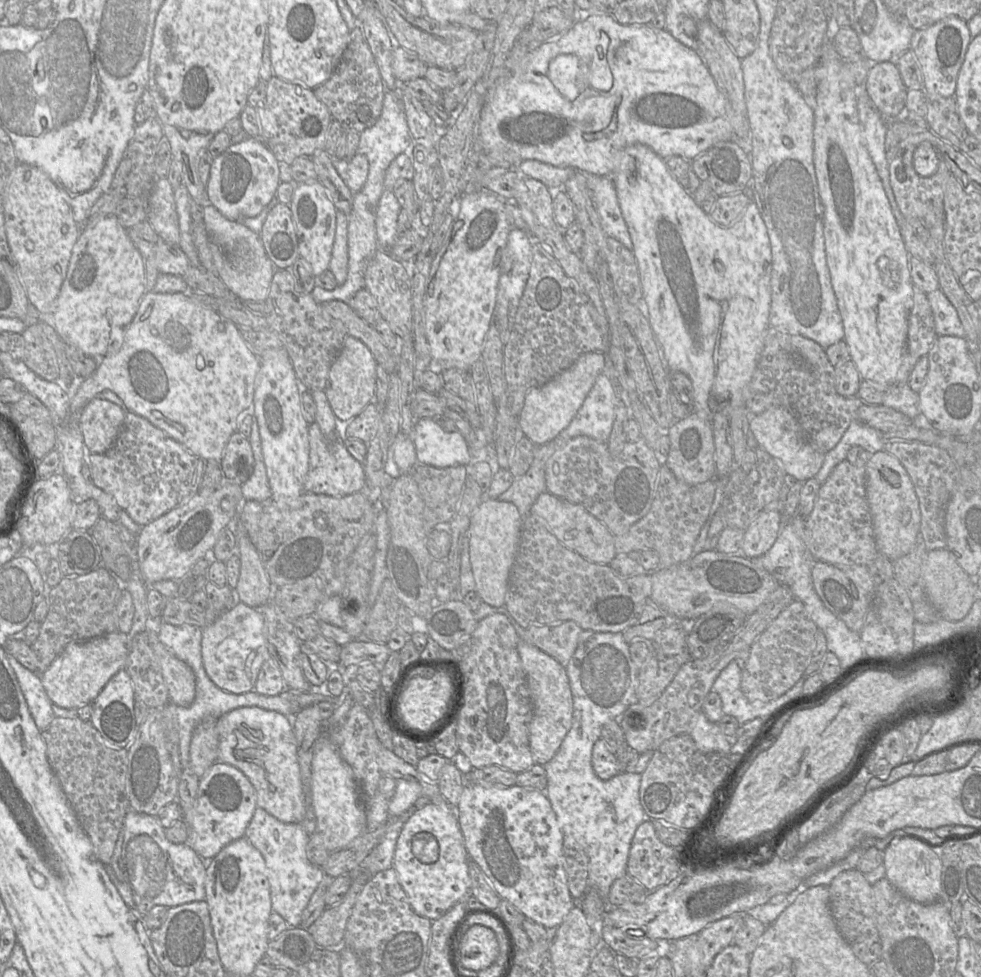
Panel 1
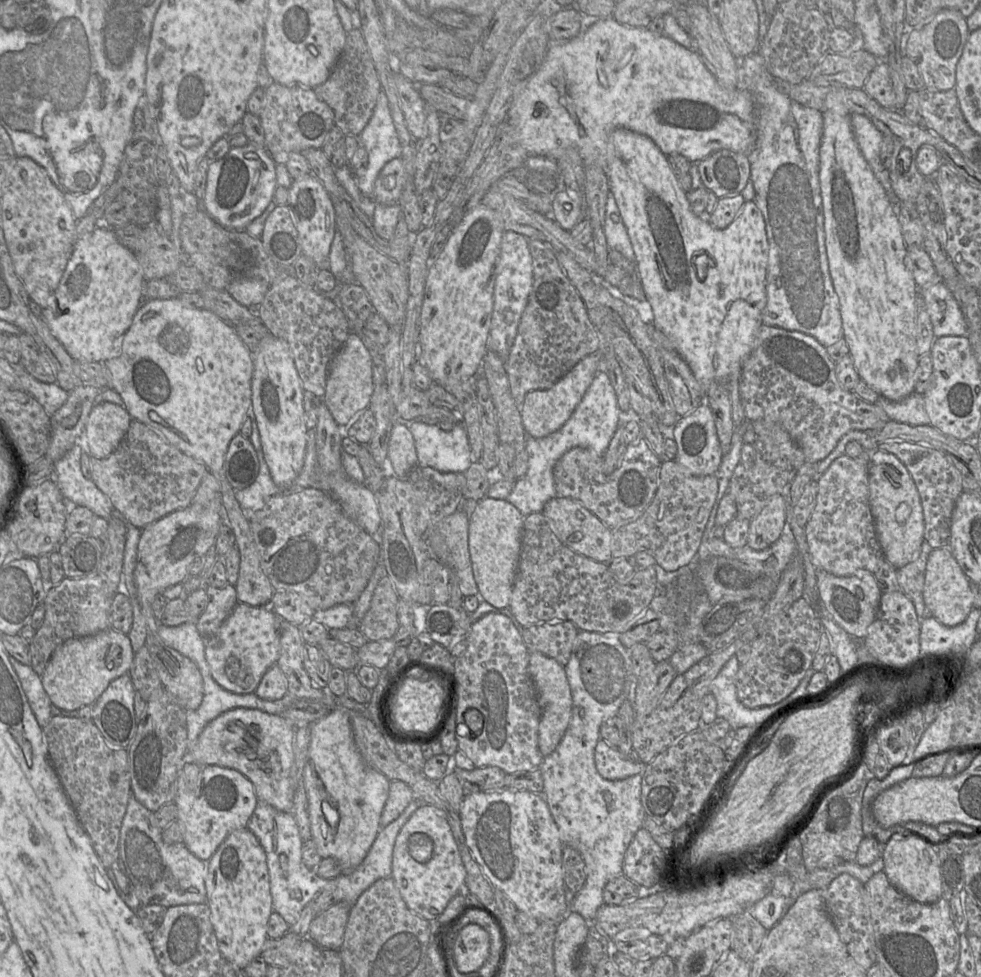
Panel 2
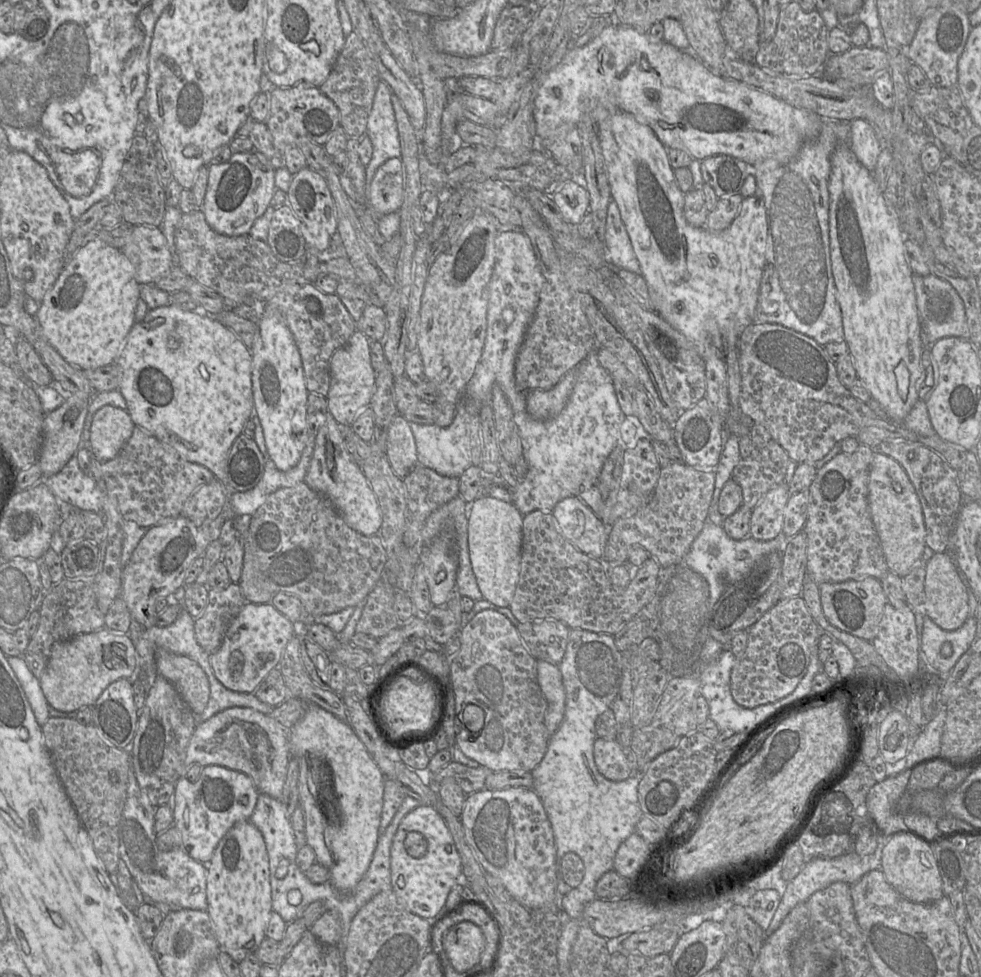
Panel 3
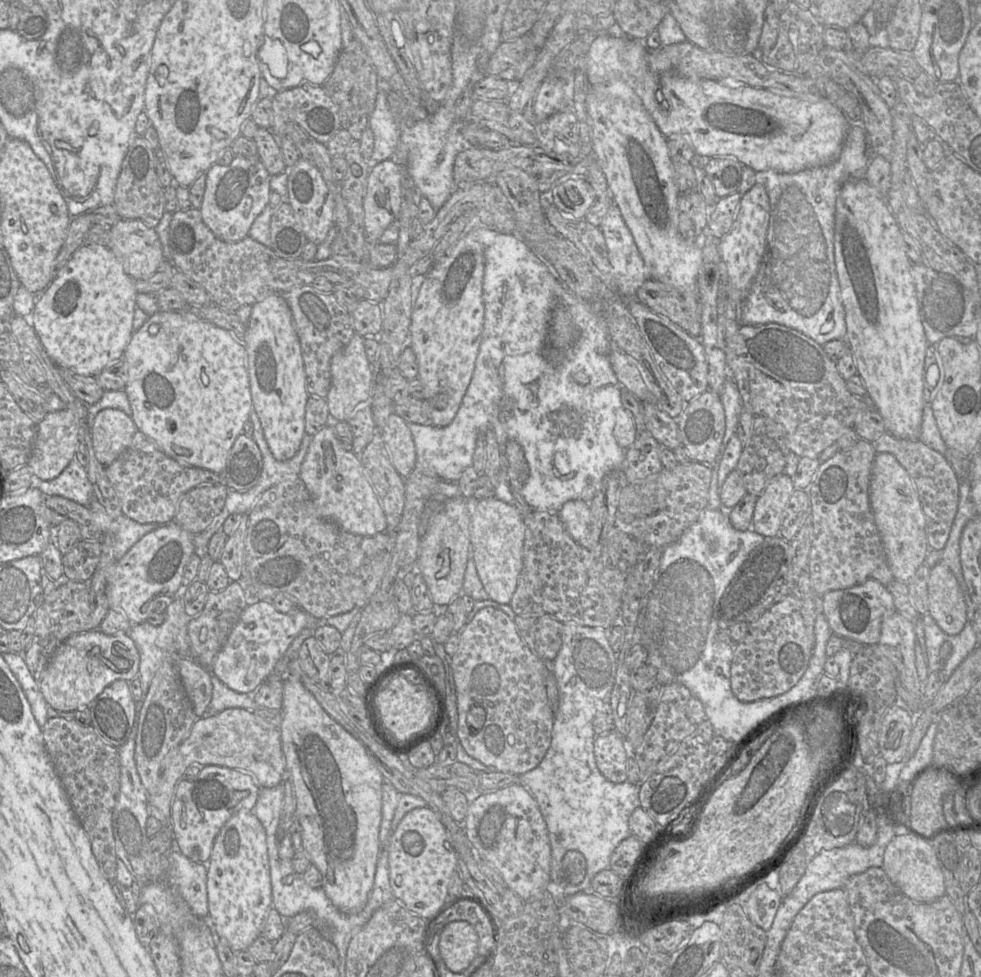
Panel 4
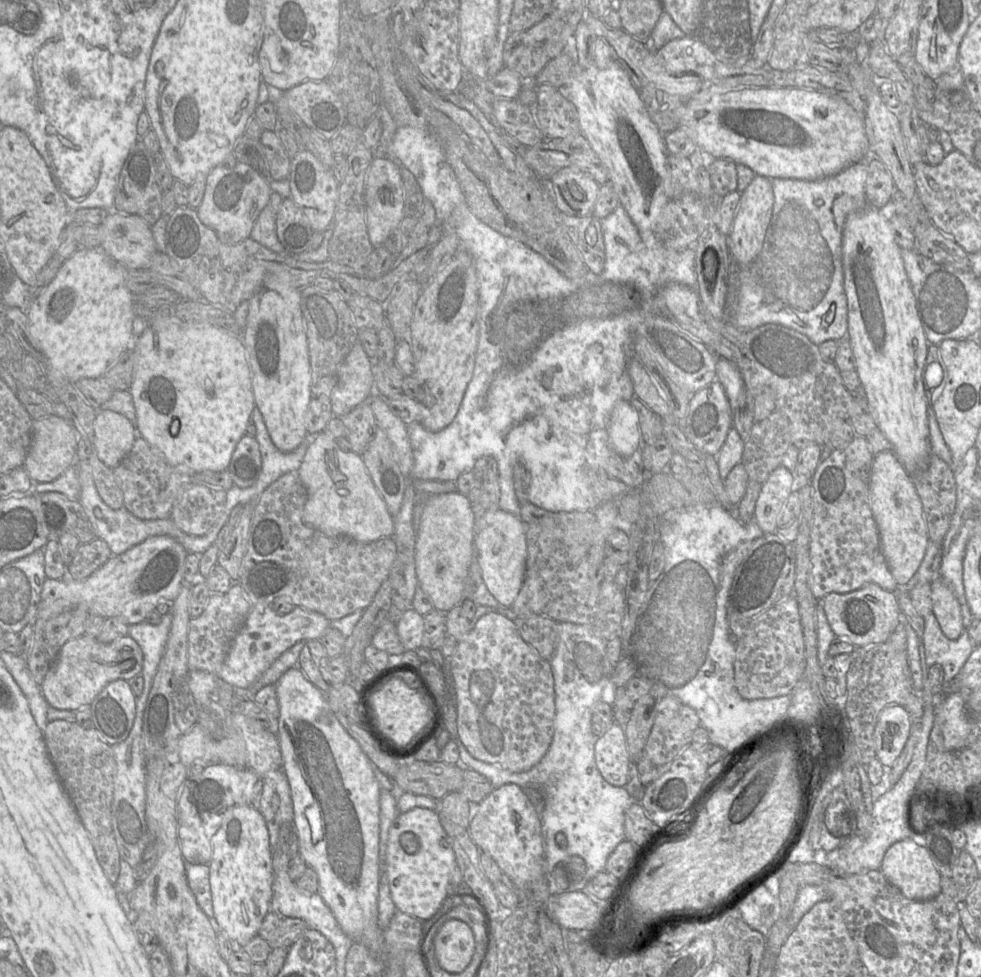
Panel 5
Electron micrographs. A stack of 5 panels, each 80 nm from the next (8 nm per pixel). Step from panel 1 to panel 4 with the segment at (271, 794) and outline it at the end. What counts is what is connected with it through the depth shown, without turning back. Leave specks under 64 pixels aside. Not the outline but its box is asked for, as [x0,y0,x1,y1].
[149,708,286,828]

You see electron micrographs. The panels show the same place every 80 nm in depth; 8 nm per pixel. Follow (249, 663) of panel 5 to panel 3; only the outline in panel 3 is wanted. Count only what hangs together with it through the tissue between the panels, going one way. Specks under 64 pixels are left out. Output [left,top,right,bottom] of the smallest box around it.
[209,602,297,693]

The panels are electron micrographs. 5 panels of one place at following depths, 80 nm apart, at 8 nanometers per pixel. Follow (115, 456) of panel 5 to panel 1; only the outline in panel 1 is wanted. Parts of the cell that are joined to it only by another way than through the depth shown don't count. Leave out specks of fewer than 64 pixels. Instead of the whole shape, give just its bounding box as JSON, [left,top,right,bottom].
[79,397,125,454]

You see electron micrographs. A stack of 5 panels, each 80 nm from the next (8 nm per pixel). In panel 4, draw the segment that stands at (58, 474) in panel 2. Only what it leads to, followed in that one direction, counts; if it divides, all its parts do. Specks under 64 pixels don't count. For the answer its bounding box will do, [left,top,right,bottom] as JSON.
[34,456,94,507]

